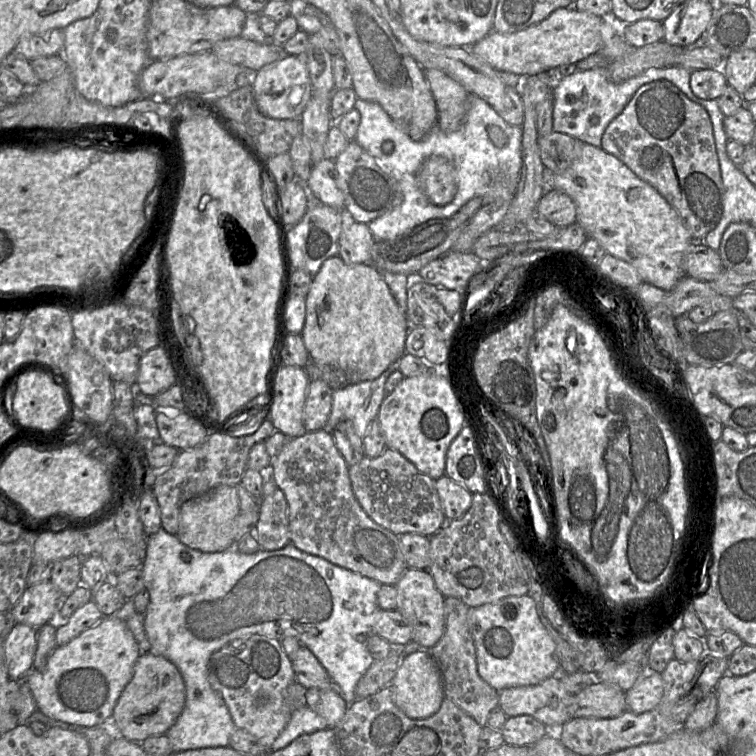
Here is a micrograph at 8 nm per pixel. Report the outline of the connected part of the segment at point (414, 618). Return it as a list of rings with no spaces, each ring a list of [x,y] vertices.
[[[408,568],[395,585],[398,592],[397,609],[412,628],[412,641],[425,648],[438,643],[445,631],[445,596],[438,590],[426,569]]]

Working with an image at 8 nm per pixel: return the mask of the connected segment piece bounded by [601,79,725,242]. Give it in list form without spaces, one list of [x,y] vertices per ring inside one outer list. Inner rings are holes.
[[[661,79],[642,85],[624,110],[607,126],[601,147],[617,157],[666,199],[678,213],[693,242],[703,242],[705,236],[720,222],[725,188],[711,118],[703,106],[690,100],[672,82]]]

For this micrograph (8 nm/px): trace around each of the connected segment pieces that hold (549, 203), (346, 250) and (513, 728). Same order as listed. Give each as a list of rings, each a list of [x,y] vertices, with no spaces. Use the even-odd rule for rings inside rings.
[[[549,188],[541,197],[537,211],[557,227],[567,227],[576,222],[576,205],[566,193]]]
[[[343,212],[343,228],[338,239],[338,255],[345,263],[357,264],[370,262],[373,235],[366,223],[354,221]]]
[[[530,715],[508,717],[501,729],[504,743],[514,746],[534,745],[548,735],[548,727]]]

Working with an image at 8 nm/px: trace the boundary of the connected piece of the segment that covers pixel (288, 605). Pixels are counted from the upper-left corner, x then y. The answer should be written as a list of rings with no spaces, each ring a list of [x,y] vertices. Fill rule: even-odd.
[[[164,529],[147,536],[146,558],[141,569],[145,588],[150,594],[144,613],[148,651],[174,663],[186,686],[184,709],[166,732],[173,752],[229,745],[230,736],[237,727],[223,698],[209,682],[208,661],[211,654],[225,644],[247,635],[260,634],[278,640],[296,638],[317,657],[347,704],[356,700],[356,685],[374,662],[367,640],[375,634],[382,611],[377,602],[381,587],[379,582],[334,565],[322,557],[305,553],[291,543],[279,550],[260,549],[254,554],[243,554],[234,547],[204,553],[186,546],[176,535]]]

